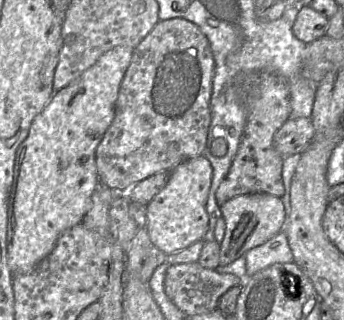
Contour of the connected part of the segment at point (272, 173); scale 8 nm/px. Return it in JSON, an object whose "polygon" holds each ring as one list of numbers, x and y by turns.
{"polygon":[[253,73,243,77,236,93,246,113,246,124,231,167,216,192,219,207,241,195,269,194,278,198,284,195,284,158,275,150,273,138,291,113,289,85,274,74]]}

